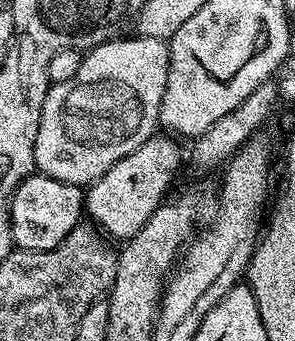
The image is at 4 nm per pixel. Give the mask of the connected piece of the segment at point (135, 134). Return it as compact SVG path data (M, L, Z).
M137 34L131 36L131 40L115 38L113 40L105 40L103 44L97 44L96 47L89 49L89 51L83 55L77 80L69 80L68 82L50 85L44 98L44 110L40 114L40 130L36 134L36 146L34 147L34 167L41 175L51 176L60 182L89 186L93 184L95 180L100 179L116 162L120 162L125 156L132 154L132 150L136 150L142 143L155 135L156 129L159 127L158 107L160 106L162 95L166 89L166 75L170 69L170 50L167 41Z

